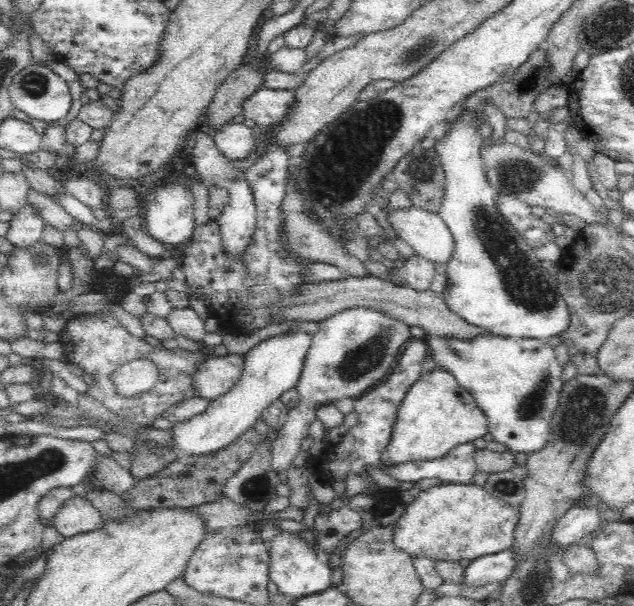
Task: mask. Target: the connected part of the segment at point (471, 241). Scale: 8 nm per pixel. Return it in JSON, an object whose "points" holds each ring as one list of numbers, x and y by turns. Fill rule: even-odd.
{"points":[[464,111,465,117,447,121,444,135,437,138,436,152,445,173,445,194,439,216,454,235,454,251,446,268,447,285,441,298,450,311,468,324,479,326,491,334,515,338,549,339,560,335,570,324,570,310,558,290,556,277,542,267,534,249,525,243,496,205,497,194,490,185,481,160,480,146,484,136,480,133,474,111]]}

